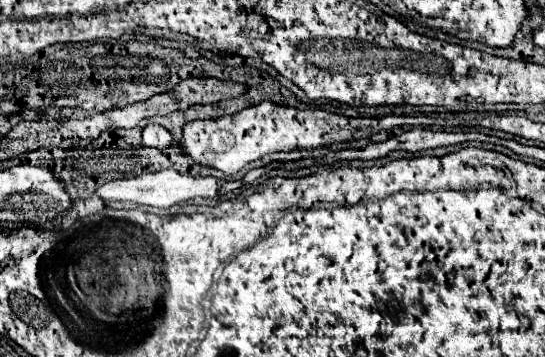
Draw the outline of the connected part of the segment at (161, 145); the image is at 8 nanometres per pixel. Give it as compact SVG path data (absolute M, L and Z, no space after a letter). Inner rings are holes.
M148 123L142 131L142 145L144 147L154 147L162 153L166 153L166 149L170 149L174 145L174 137L168 129L164 129L162 125L156 123Z

